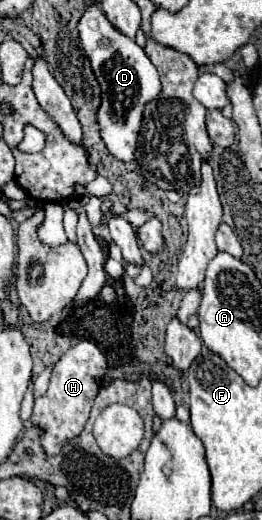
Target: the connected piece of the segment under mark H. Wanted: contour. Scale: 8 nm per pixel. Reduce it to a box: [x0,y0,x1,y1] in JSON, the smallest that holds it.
[32,340,106,456]

